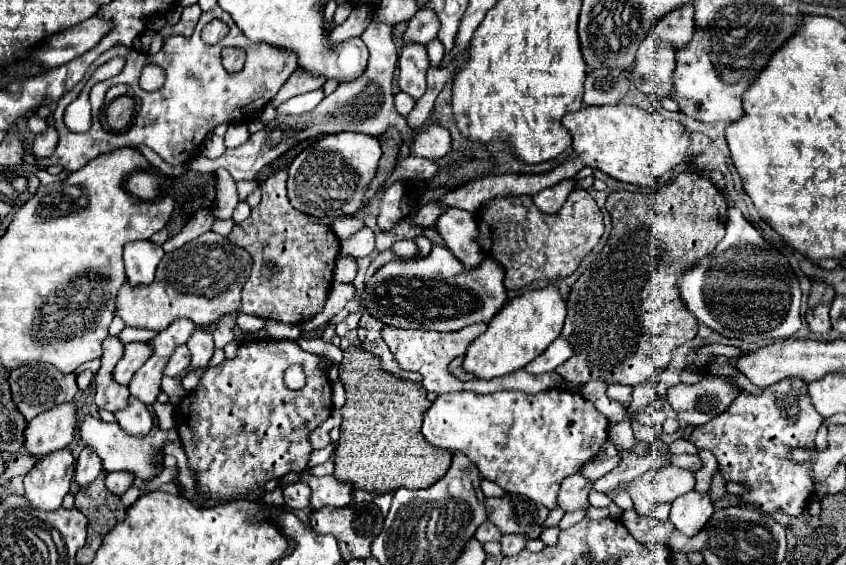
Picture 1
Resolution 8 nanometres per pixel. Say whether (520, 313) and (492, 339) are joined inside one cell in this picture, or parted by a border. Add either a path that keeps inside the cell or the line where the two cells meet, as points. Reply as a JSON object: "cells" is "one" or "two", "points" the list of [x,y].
{"cells":"one","points":[[511,313]]}

